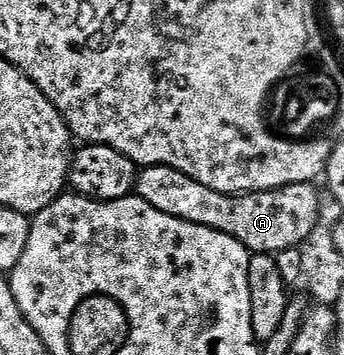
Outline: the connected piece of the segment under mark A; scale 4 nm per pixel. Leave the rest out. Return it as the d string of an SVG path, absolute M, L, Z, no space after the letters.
M169 166L144 167L138 173L135 192L149 206L161 210L161 214L173 214L185 222L193 222L201 226L209 226L218 232L237 238L252 254L276 254L290 248L298 249L320 227L319 224L319 192L314 183L294 184L284 188L274 188L268 192L244 192L237 196L221 194L217 190L209 190L209 186L201 186L201 182L193 182L181 170L173 170Z

